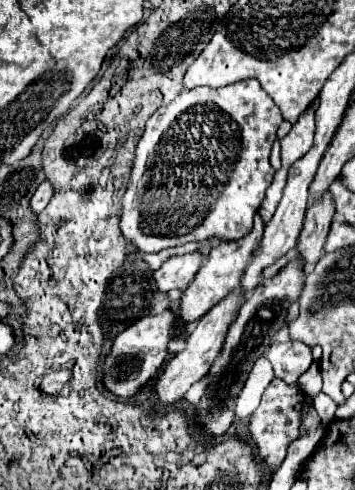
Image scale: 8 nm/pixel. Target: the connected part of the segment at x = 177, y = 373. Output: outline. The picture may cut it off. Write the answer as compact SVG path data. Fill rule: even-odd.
M234 289L230 295L226 295L226 299L222 299L222 303L216 303L216 305L196 323L194 333L188 335L188 345L186 345L186 349L168 359L168 363L166 363L166 367L164 367L164 373L162 373L160 379L156 381L156 393L158 393L158 399L160 399L160 403L162 403L164 407L166 407L166 405L172 405L172 403L176 403L176 401L180 401L180 399L186 395L186 391L188 391L198 379L202 379L202 377L210 371L210 367L212 367L214 359L218 357L218 353L220 353L220 349L222 349L222 343L224 343L224 339L226 339L226 331L228 331L228 327L232 325L232 321L236 319L236 313L240 311L240 307L242 307L244 301L246 301L246 299L242 299L242 295L238 295L238 289Z

